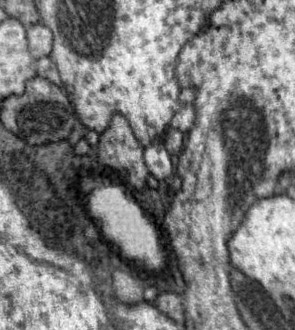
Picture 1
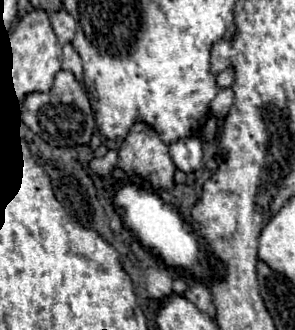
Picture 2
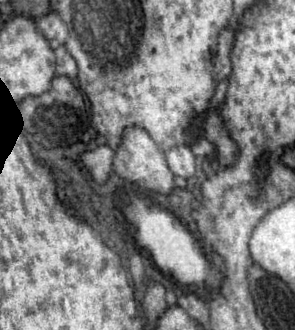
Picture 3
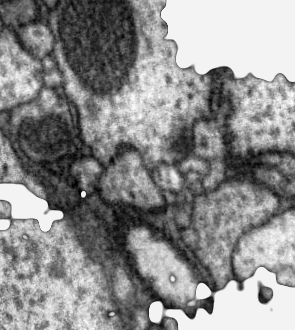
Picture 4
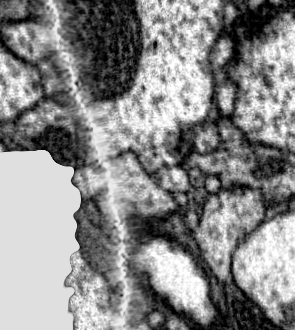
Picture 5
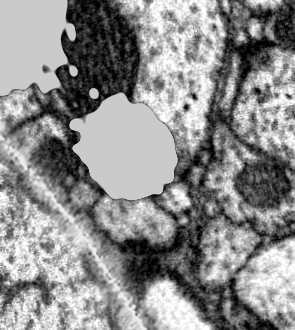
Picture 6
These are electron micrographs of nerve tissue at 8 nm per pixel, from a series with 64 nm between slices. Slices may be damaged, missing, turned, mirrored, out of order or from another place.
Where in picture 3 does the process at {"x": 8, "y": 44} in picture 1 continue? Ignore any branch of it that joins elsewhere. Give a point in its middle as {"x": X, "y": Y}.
{"x": 19, "y": 63}

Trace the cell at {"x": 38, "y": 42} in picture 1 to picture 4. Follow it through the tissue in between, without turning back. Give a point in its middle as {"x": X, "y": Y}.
{"x": 39, "y": 40}

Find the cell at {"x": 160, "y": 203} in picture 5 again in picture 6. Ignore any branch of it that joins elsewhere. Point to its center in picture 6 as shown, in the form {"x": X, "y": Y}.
{"x": 122, "y": 211}

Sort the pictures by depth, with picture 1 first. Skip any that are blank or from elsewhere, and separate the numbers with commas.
1, 2, 3, 4, 5, 6

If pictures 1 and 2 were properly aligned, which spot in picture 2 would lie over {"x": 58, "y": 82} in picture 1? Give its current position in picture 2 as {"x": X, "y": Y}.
{"x": 78, "y": 74}

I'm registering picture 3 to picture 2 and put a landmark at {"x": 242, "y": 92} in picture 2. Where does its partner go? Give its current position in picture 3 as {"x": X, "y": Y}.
{"x": 230, "y": 92}

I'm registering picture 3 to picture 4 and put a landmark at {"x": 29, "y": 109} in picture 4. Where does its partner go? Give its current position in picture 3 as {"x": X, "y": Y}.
{"x": 43, "y": 101}

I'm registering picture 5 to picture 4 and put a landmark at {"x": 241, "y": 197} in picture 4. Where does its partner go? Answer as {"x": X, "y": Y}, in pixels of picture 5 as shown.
{"x": 241, "y": 192}

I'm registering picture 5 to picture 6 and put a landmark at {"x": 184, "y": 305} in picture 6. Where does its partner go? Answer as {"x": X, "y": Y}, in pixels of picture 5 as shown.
{"x": 196, "y": 281}

